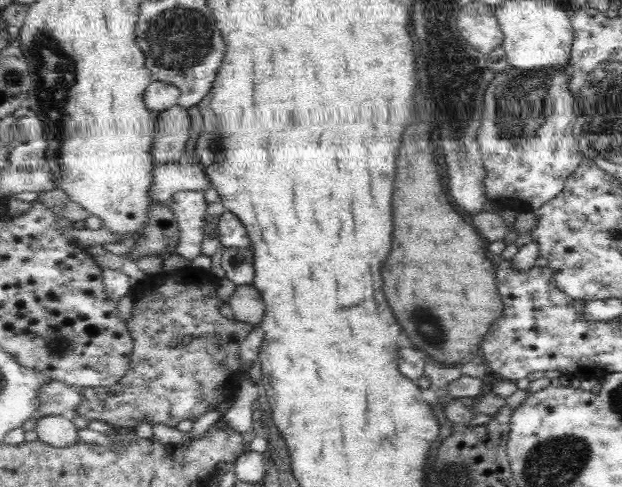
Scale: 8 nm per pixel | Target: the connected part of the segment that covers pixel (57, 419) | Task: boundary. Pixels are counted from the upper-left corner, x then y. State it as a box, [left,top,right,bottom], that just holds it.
[33,414,79,448]

